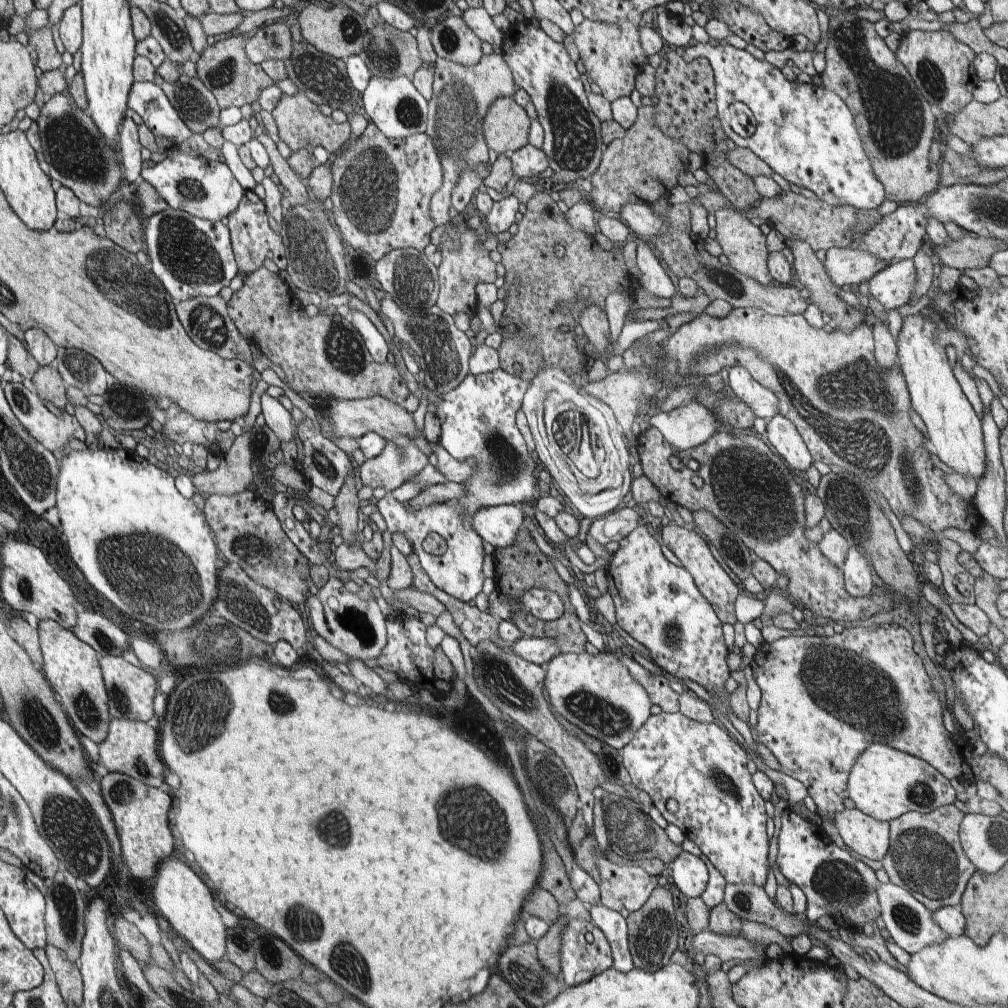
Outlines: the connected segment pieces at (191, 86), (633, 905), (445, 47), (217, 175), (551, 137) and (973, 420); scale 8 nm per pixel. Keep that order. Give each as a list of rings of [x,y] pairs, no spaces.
[[[183,75],[176,84],[164,82],[161,90],[192,133],[218,128],[221,108],[214,94],[197,77]]]
[[[595,854],[594,859],[601,877],[598,884],[600,902],[607,910],[618,913],[622,908],[630,912],[639,910],[650,898],[650,894],[659,887],[659,878],[651,876],[640,866],[618,866],[598,854]]]
[[[448,13],[441,21],[430,26],[430,29],[432,46],[439,58],[463,66],[475,66],[482,59],[483,41],[460,16]]]
[[[174,143],[170,152],[172,154],[160,164],[141,168],[140,174],[140,179],[148,182],[169,207],[208,221],[221,221],[239,209],[247,193],[226,164],[200,155],[194,158],[181,152],[180,144]]]
[[[525,19],[511,24],[506,30],[501,49],[516,87],[530,96],[537,120],[543,126],[542,150],[548,158],[549,168],[569,186],[578,179],[590,180],[599,170],[600,156],[605,152],[603,136],[600,136],[601,121],[588,106],[578,66],[574,60],[570,60],[564,44],[554,42],[542,28],[532,26]]]
[[[926,310],[914,316],[906,316],[903,321],[897,342],[898,362],[911,406],[927,428],[929,450],[954,472],[978,482],[986,474],[986,444],[982,422],[954,377],[945,348],[934,342],[936,319]]]

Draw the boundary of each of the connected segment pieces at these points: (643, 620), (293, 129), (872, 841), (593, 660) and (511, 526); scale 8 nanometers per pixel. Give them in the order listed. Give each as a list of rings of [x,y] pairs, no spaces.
[[[642,521],[618,543],[618,550],[611,553],[612,561],[607,566],[607,578],[614,593],[616,622],[634,640],[648,648],[650,658],[664,673],[679,682],[692,680],[708,692],[718,694],[726,708],[730,723],[749,746],[758,762],[762,758],[756,750],[756,736],[730,710],[728,691],[728,650],[722,638],[722,622],[714,612],[715,608],[702,596],[698,584],[690,572],[674,566],[662,554],[660,542],[650,534]]]
[[[304,92],[282,94],[271,113],[278,128],[279,141],[284,142],[293,152],[306,149],[308,145],[313,149],[322,146],[331,156],[340,151],[340,146],[350,138],[350,124],[348,121],[338,124],[331,116],[326,116],[319,107],[316,102],[305,96]]]
[[[854,808],[840,810],[834,816],[834,825],[844,844],[862,858],[880,861],[890,846],[890,824],[877,820]]]
[[[608,650],[594,654],[559,653],[548,664],[547,694],[552,710],[586,734],[621,751],[651,718],[653,703],[618,656]]]
[[[498,505],[480,509],[472,514],[471,524],[480,538],[490,543],[496,550],[508,548],[516,542],[524,528],[526,515],[517,505]]]

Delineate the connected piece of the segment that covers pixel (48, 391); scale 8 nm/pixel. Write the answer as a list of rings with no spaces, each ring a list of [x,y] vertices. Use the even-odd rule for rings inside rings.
[[[44,365],[32,376],[32,384],[35,393],[45,403],[46,399],[59,409],[64,410],[68,403],[65,394],[64,381],[62,376],[57,372],[54,365]]]

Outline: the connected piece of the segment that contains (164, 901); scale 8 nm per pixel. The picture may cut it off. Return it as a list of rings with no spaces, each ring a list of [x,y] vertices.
[[[175,857],[160,862],[155,876],[153,897],[161,916],[164,916],[178,935],[188,941],[209,964],[222,960],[226,955],[226,926],[218,910],[214,908],[212,892],[202,882],[202,876],[194,874],[184,862],[176,860]]]

